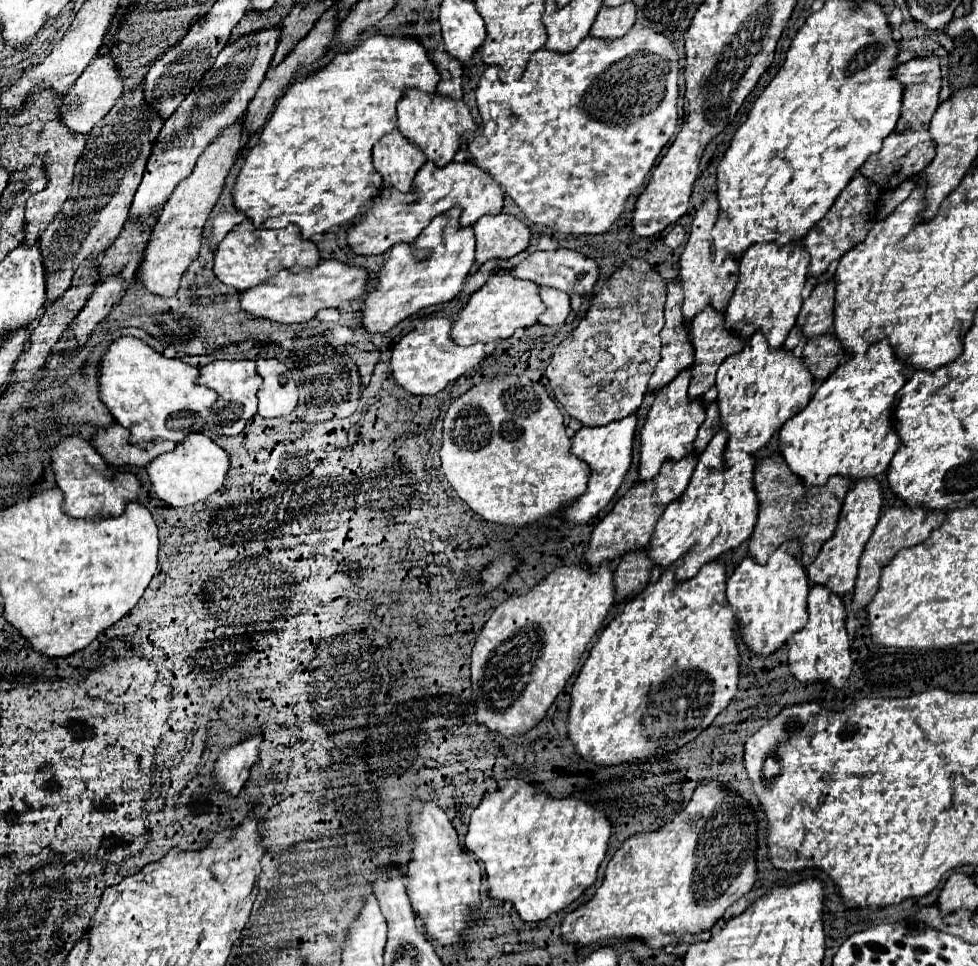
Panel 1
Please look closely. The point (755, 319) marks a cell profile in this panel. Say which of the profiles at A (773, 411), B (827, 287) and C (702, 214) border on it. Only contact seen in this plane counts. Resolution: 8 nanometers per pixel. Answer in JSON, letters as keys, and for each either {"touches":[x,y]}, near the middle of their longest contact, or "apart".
{"A":{"touches":[765,338]},"B":{"touches":[798,312]},"C":{"touches":[735,285]}}

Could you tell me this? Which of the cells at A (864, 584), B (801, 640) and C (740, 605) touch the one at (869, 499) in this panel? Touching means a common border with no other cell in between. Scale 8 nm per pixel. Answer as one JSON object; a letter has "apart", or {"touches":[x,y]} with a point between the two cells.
{"A":{"touches":[864,549]},"B":{"touches":[828,588]},"C":{"touches":[808,576]}}

